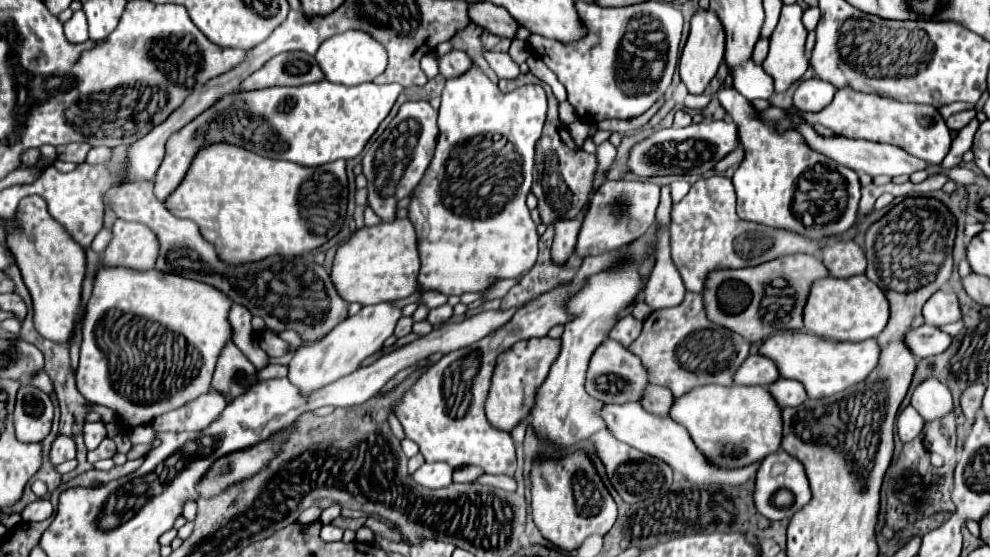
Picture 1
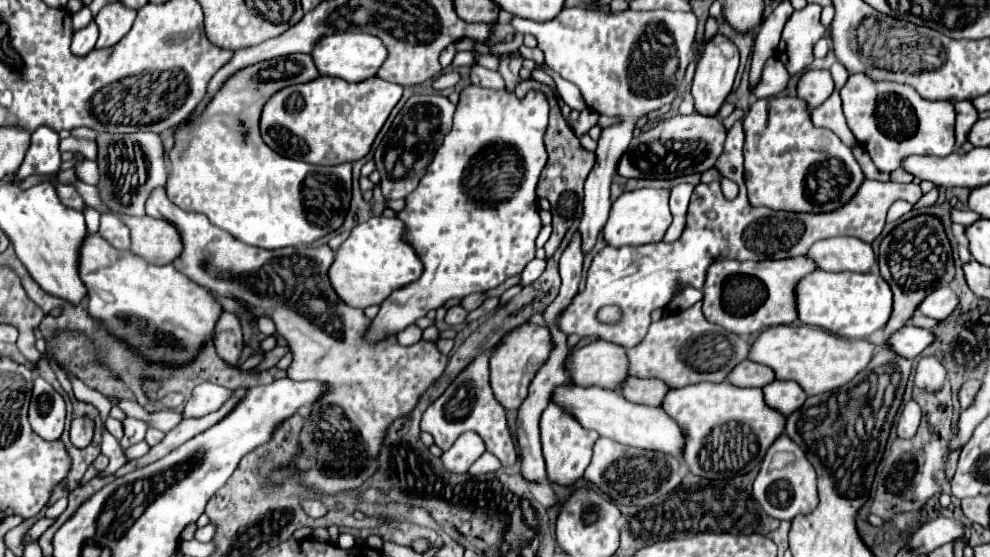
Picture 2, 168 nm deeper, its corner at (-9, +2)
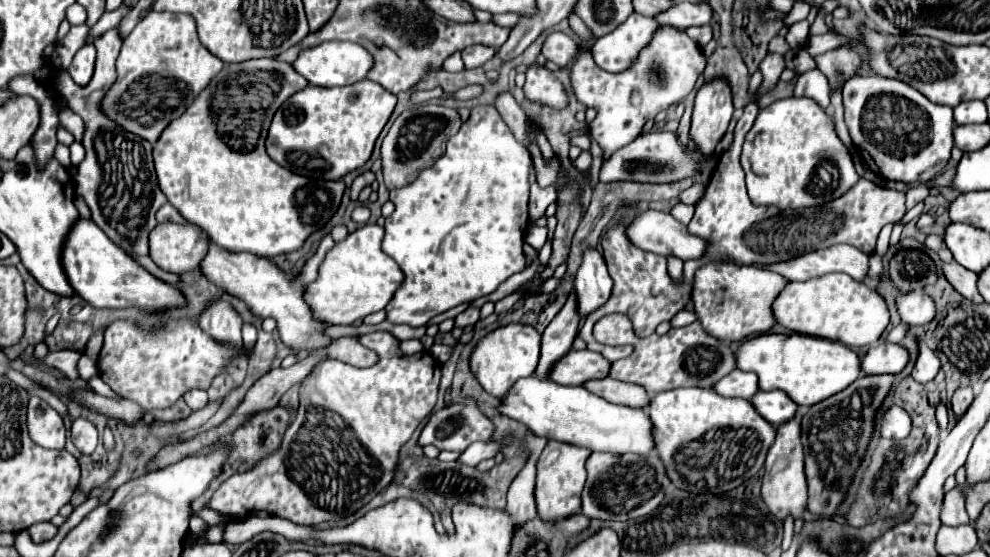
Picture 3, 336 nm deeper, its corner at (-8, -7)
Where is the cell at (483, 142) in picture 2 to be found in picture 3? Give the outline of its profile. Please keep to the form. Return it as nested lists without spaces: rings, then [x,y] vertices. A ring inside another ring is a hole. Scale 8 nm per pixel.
[[[477,105],[471,109],[459,133],[447,141],[445,155],[433,167],[423,169],[411,185],[391,191],[395,211],[385,219],[383,249],[397,261],[405,273],[405,281],[385,307],[389,323],[405,323],[411,327],[427,325],[439,313],[477,297],[487,297],[505,279],[527,267],[523,227],[529,225],[527,201],[531,165],[529,151],[515,139],[497,109],[493,105]]]

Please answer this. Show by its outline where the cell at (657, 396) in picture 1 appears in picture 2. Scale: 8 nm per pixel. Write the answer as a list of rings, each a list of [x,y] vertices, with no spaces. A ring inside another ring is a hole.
[[[628,378],[620,388],[626,400],[646,406],[660,406],[668,390],[670,388],[662,384],[662,380],[642,380],[642,378]]]

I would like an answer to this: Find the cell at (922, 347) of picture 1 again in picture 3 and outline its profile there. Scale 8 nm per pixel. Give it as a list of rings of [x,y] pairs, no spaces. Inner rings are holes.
[[[879,341],[871,345],[869,353],[861,361],[861,369],[865,373],[881,375],[881,373],[901,373],[909,363],[909,351],[899,343]]]

